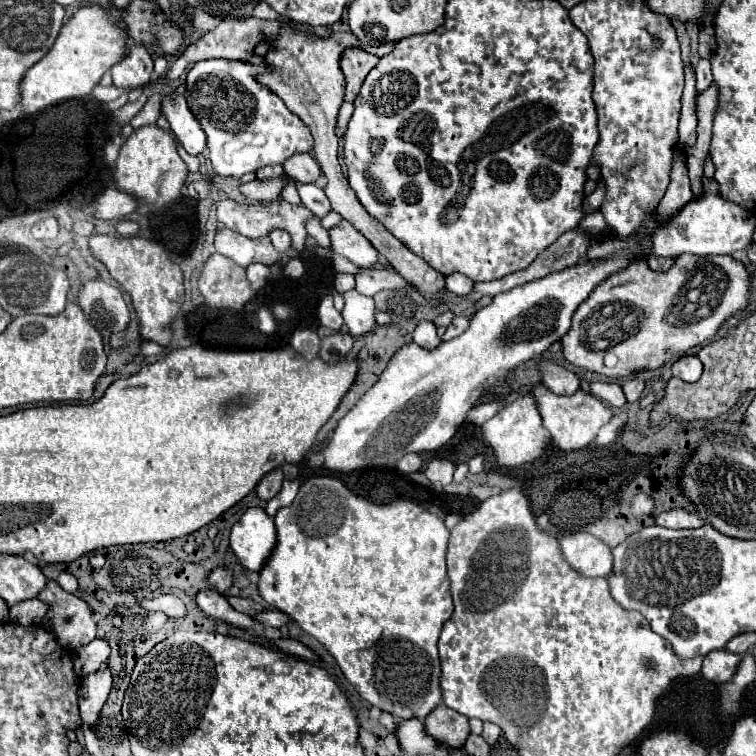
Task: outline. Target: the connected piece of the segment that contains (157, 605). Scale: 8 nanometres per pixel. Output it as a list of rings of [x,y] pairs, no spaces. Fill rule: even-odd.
[[[160,595],[160,597],[154,597],[154,599],[146,599],[146,601],[142,601],[142,605],[146,609],[152,609],[152,611],[162,611],[168,617],[186,615],[186,607],[176,595]]]

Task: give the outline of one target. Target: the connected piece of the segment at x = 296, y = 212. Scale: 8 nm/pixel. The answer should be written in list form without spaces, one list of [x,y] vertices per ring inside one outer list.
[[[226,199],[226,201],[220,201],[220,203],[218,203],[218,221],[220,221],[224,227],[228,227],[228,229],[232,229],[232,231],[236,231],[236,233],[242,233],[244,237],[252,237],[252,239],[254,239],[254,237],[268,235],[268,233],[274,231],[274,229],[284,229],[284,231],[290,233],[290,237],[292,237],[292,247],[294,247],[296,253],[306,251],[306,221],[312,219],[312,217],[320,219],[320,223],[322,223],[324,229],[334,227],[334,225],[342,219],[336,211],[330,211],[328,215],[318,217],[318,215],[314,215],[312,211],[308,211],[304,205],[290,205],[290,203],[286,203],[286,201],[236,203],[236,201]]]

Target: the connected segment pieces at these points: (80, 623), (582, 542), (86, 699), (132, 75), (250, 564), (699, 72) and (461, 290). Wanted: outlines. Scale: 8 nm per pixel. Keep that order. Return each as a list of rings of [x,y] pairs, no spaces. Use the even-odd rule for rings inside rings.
[[[48,581],[48,587],[38,595],[38,599],[48,605],[42,625],[56,635],[60,647],[74,651],[96,639],[92,611],[80,597],[66,593],[56,581]]]
[[[580,531],[560,539],[562,557],[584,577],[606,577],[612,571],[612,553],[598,537]]]
[[[100,669],[80,681],[78,687],[78,709],[82,723],[94,725],[112,689],[112,675],[108,669]]]
[[[130,45],[126,57],[112,67],[112,79],[114,87],[118,89],[142,89],[152,81],[154,63],[146,47],[142,45]]]
[[[260,507],[246,509],[240,521],[232,525],[230,549],[234,551],[238,561],[250,571],[256,573],[260,571],[274,545],[276,545],[274,521]]]
[[[700,59],[698,65],[696,65],[696,85],[698,85],[698,91],[704,91],[704,87],[708,87],[708,83],[712,83],[710,59]]]
[[[450,273],[450,275],[446,275],[446,289],[452,291],[452,293],[466,295],[472,289],[472,285],[474,285],[474,281],[468,279],[462,273]]]

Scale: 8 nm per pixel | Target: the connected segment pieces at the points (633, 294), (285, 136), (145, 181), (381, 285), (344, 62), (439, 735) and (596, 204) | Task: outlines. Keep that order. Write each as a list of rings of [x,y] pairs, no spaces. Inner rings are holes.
[[[680,255],[674,259],[674,265],[668,273],[652,271],[646,261],[634,261],[624,271],[618,271],[616,275],[610,275],[606,281],[602,281],[600,287],[596,287],[596,291],[592,291],[592,295],[576,309],[572,327],[562,341],[564,357],[576,367],[590,369],[612,379],[630,377],[644,369],[658,369],[674,355],[684,355],[688,349],[716,337],[718,329],[730,317],[740,315],[750,305],[750,291],[752,275],[744,263],[732,257]]]
[[[206,59],[196,63],[186,75],[186,101],[196,121],[206,133],[212,167],[222,177],[242,177],[258,169],[278,163],[284,165],[298,153],[314,147],[310,129],[294,115],[284,101],[258,83],[258,75],[272,71],[270,65],[252,65],[246,61]]]
[[[144,125],[134,129],[134,133],[124,141],[116,159],[116,187],[120,191],[128,191],[142,199],[152,209],[160,209],[168,203],[180,199],[180,189],[186,181],[188,167],[178,155],[176,137],[172,131],[164,131],[158,125]]]
[[[362,269],[356,275],[356,291],[362,295],[374,295],[382,289],[414,289],[408,281],[404,281],[402,275],[398,275],[394,269]]]
[[[346,47],[342,57],[340,57],[340,69],[346,79],[346,91],[344,91],[344,101],[354,103],[366,75],[372,71],[372,67],[378,63],[380,57],[360,49],[360,47]]]
[[[442,703],[424,719],[424,725],[434,739],[446,743],[448,747],[462,747],[470,735],[468,717],[444,707]]]
[[[598,183],[596,191],[594,191],[594,193],[590,193],[590,195],[584,199],[584,205],[582,205],[582,209],[584,209],[584,215],[588,215],[588,213],[594,213],[596,209],[600,209],[600,205],[602,205],[602,199],[604,199],[604,185],[602,185],[602,183]]]

